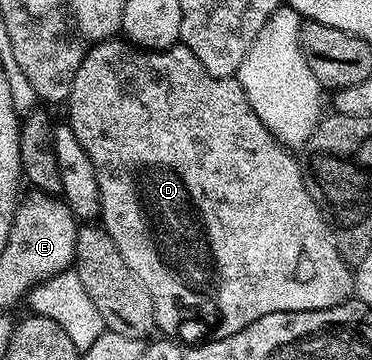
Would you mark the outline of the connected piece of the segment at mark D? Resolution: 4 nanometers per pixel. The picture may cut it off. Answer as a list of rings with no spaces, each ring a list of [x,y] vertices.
[[[112,37],[107,38],[105,42],[97,42],[94,46],[91,46],[89,52],[84,56],[80,68],[76,68],[76,76],[72,80],[72,92],[68,99],[68,107],[70,106],[68,124],[72,128],[76,140],[80,140],[80,148],[84,148],[84,152],[88,152],[88,160],[92,160],[92,168],[96,172],[96,184],[100,188],[100,208],[102,209],[100,225],[103,230],[108,232],[108,236],[112,236],[116,248],[120,248],[120,256],[124,260],[124,264],[128,264],[128,268],[132,268],[132,272],[141,280],[144,288],[148,288],[148,296],[152,296],[154,301],[155,327],[159,331],[162,329],[161,333],[165,337],[177,340],[179,343],[201,344],[204,342],[215,342],[221,338],[232,336],[236,332],[248,328],[248,324],[260,320],[260,316],[268,316],[272,312],[308,312],[309,310],[319,310],[320,308],[336,308],[340,304],[351,301],[356,294],[354,285],[355,271],[352,269],[351,263],[346,262],[342,258],[342,254],[338,250],[338,245],[334,239],[334,233],[324,220],[320,208],[316,208],[316,204],[306,187],[306,181],[302,178],[302,168],[299,159],[295,155],[293,158],[290,155],[293,153],[283,146],[282,143],[276,141],[272,136],[272,132],[268,132],[268,128],[260,120],[260,116],[256,116],[256,112],[252,112],[252,104],[248,104],[248,96],[244,96],[244,88],[238,82],[237,77],[213,78],[200,64],[200,60],[196,60],[196,56],[192,56],[190,49],[181,44],[169,46],[166,50],[143,50],[129,40],[118,41],[117,37]]]

